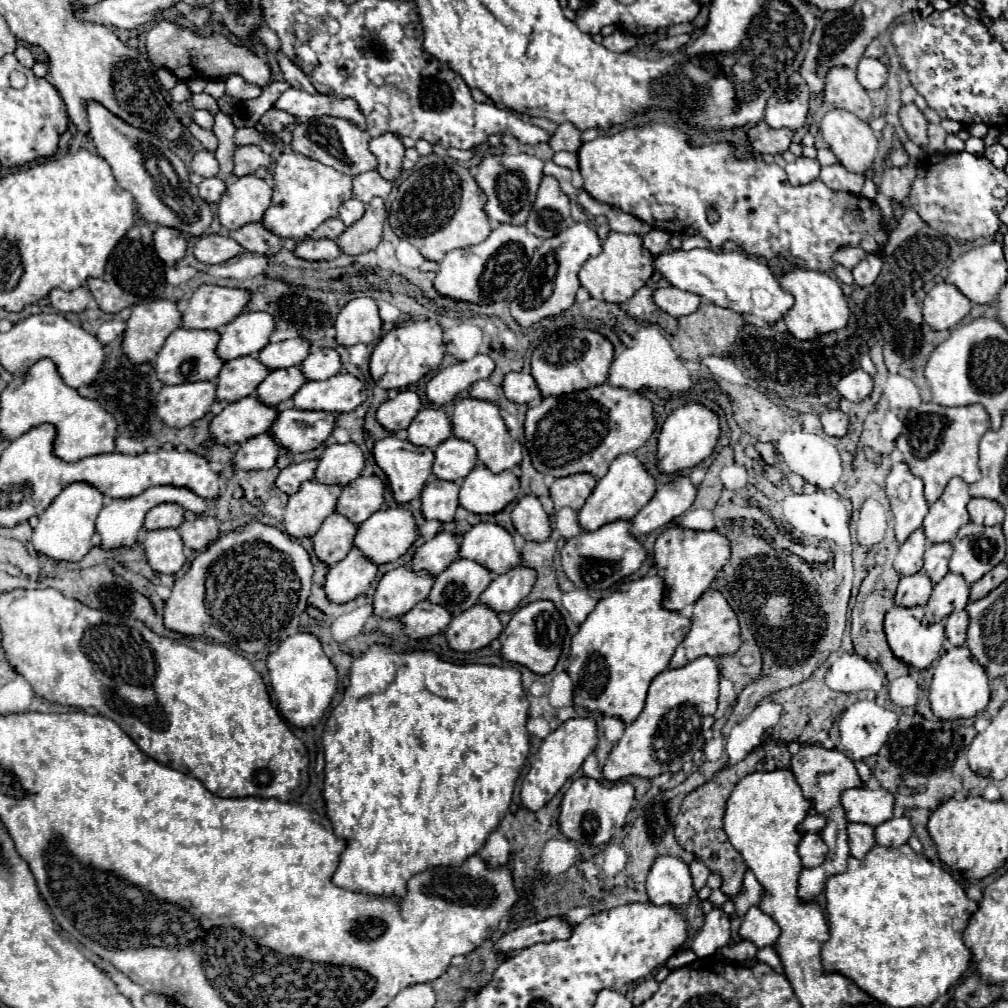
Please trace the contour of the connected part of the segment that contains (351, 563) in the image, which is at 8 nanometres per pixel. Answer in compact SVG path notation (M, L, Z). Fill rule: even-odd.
M352 548L342 562L330 566L324 588L332 602L344 604L364 594L370 588L376 574L378 566L372 560L368 560L358 548Z

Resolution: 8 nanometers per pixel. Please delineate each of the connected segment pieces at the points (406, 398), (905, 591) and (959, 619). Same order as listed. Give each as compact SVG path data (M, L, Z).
M400 390L392 400L386 400L378 408L376 418L384 428L388 428L390 432L396 434L396 432L406 430L410 426L410 422L418 414L420 406L422 406L422 402L416 392Z
M916 572L912 576L902 576L896 590L896 604L900 606L924 606L932 592L932 580L926 572Z
M956 610L946 618L946 636L954 646L962 646L966 642L968 624L970 624L970 618L966 610Z

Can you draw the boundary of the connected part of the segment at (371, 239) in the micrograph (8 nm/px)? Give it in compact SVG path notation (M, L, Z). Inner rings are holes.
M374 198L368 206L364 216L348 226L340 236L338 236L338 244L342 248L342 252L346 254L364 254L370 252L372 248L378 246L380 236L382 236L382 224L386 220L388 212L384 206L382 198Z

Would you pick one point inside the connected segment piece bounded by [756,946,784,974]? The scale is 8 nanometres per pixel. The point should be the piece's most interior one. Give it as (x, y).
(768, 955)

